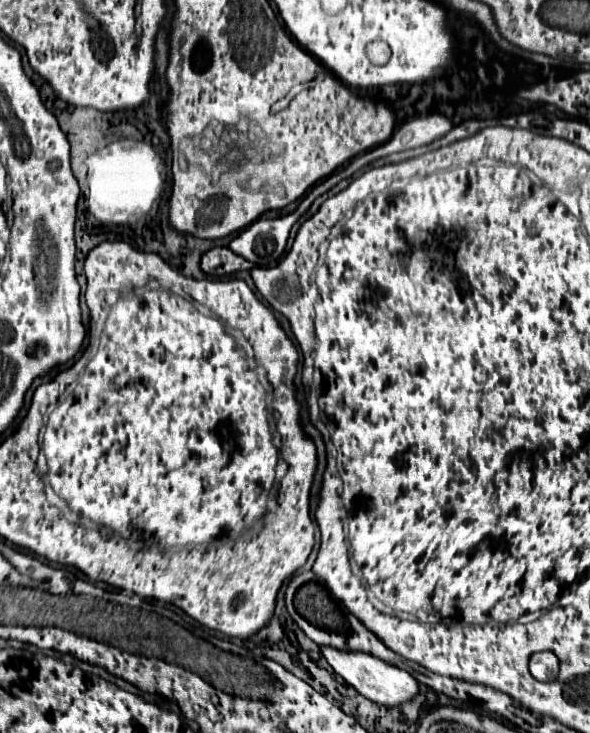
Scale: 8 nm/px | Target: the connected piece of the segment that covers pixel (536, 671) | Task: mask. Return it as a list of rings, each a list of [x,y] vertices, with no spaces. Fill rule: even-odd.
[[[536,652],[530,656],[530,674],[540,682],[552,682],[558,678],[560,660],[554,652]]]

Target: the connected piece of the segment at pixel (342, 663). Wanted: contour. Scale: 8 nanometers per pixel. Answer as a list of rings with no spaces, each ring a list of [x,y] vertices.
[[[322,648],[322,654],[338,676],[342,676],[362,696],[366,696],[368,700],[372,700],[380,706],[402,708],[402,704],[412,702],[420,694],[420,686],[418,686],[414,676],[410,676],[402,668],[396,668],[392,664],[382,662],[380,658],[374,658],[374,656],[364,654],[364,652],[340,652],[340,650],[334,650],[334,648]]]

